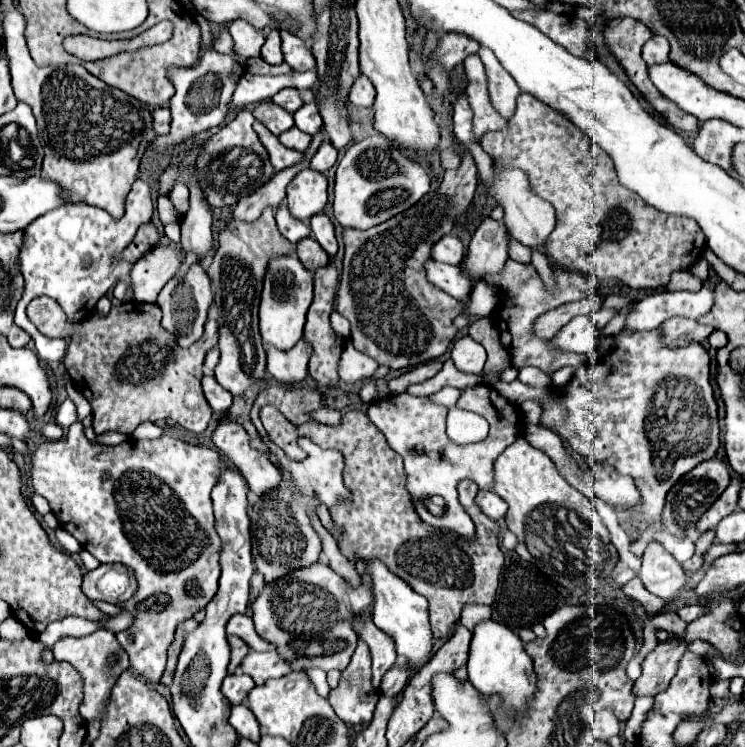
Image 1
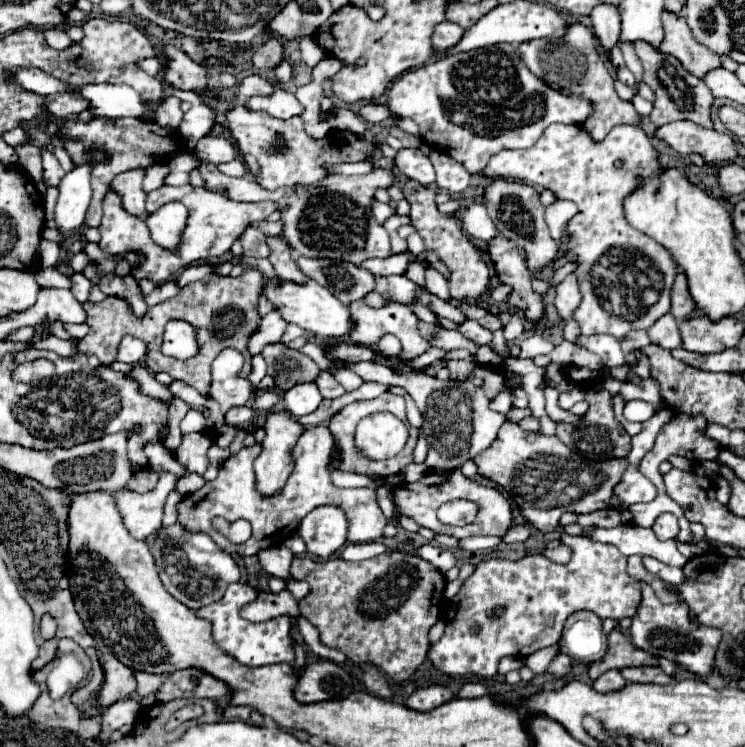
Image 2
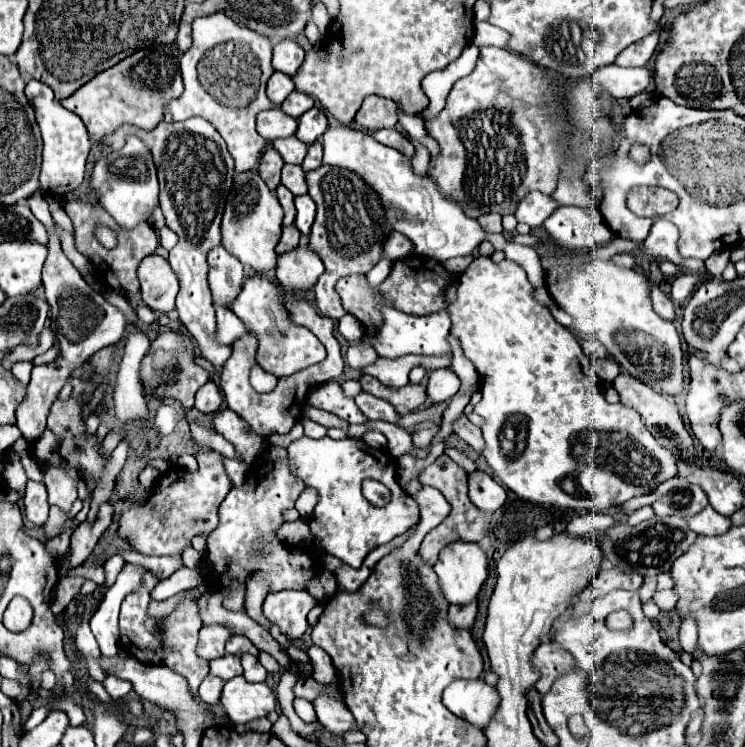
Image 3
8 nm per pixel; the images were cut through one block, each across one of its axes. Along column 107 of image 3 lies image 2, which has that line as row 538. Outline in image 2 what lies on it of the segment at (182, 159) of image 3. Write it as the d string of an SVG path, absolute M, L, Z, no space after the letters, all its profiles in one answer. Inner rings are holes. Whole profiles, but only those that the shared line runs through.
M170 472L159 473L159 480L154 492L136 494L128 490L120 490L116 494L118 510L122 514L122 522L126 530L144 540L152 532L162 526L162 512L167 495L175 489L177 477Z

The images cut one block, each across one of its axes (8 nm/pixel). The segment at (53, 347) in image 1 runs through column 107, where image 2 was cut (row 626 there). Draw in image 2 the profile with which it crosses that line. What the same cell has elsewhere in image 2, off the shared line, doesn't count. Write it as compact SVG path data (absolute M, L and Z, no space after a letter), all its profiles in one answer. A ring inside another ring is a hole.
M234 582L226 588L224 596L218 602L196 610L196 614L212 622L214 642L218 644L218 648L222 648L226 654L236 658L240 664L244 666L268 666L268 664L280 664L280 662L292 664L296 654L292 646L292 620L290 618L276 616L266 622L250 622L240 616L242 606L250 604L256 598L258 594L248 584Z

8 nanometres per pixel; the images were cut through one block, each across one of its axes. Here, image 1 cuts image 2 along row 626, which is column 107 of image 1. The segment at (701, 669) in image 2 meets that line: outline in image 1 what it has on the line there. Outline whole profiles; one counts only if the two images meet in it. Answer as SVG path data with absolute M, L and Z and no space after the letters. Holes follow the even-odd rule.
M96 630L90 636L82 636L82 638L62 638L54 644L52 648L54 658L56 660L66 660L70 662L82 676L82 688L84 688L84 698L80 702L80 716L84 718L86 724L90 724L92 720L102 720L102 716L106 714L106 706L110 700L110 692L114 682L118 680L118 676L130 668L128 662L128 654L122 650L122 646L118 644L114 632L110 630Z

